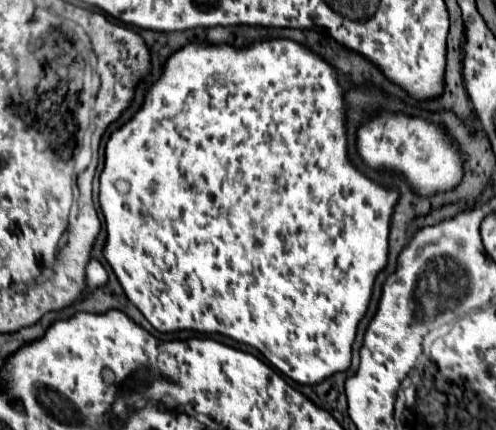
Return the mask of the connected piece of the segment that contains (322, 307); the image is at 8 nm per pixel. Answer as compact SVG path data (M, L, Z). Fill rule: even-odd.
M273 39L251 43L247 47L233 47L227 43L211 45L195 41L175 51L165 61L161 77L147 89L141 109L109 137L105 149L105 167L99 177L99 205L107 229L103 257L117 275L125 297L157 331L173 333L179 329L231 337L257 349L273 367L299 385L315 385L339 371L345 371L351 363L355 329L367 311L375 277L387 267L389 225L399 199L397 189L381 187L351 163L347 153L345 125L345 89L337 71L321 55L313 53L301 43L291 39ZM127 201L131 201L131 215L125 215Z

